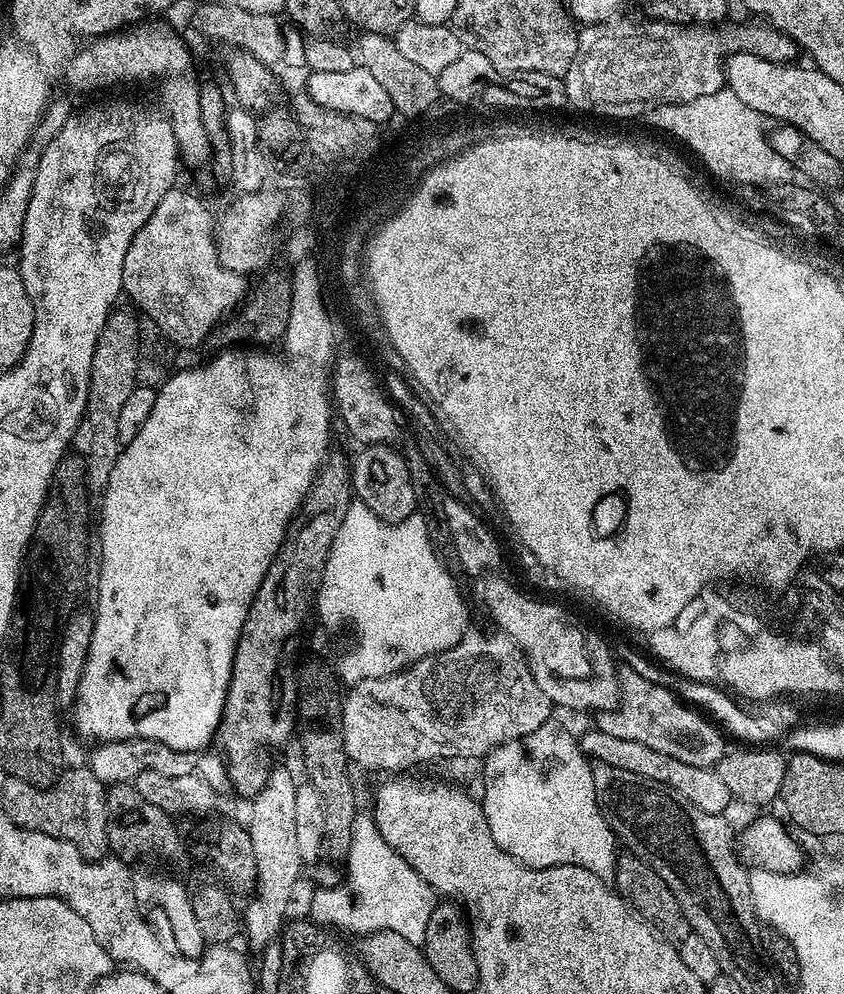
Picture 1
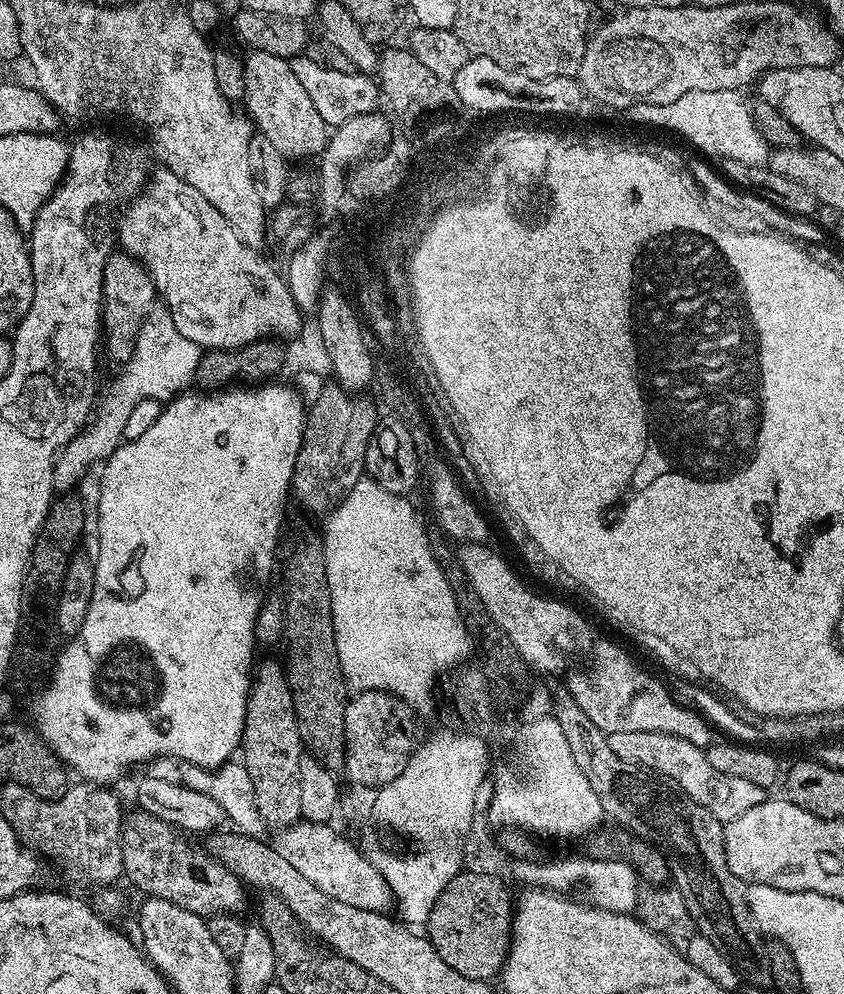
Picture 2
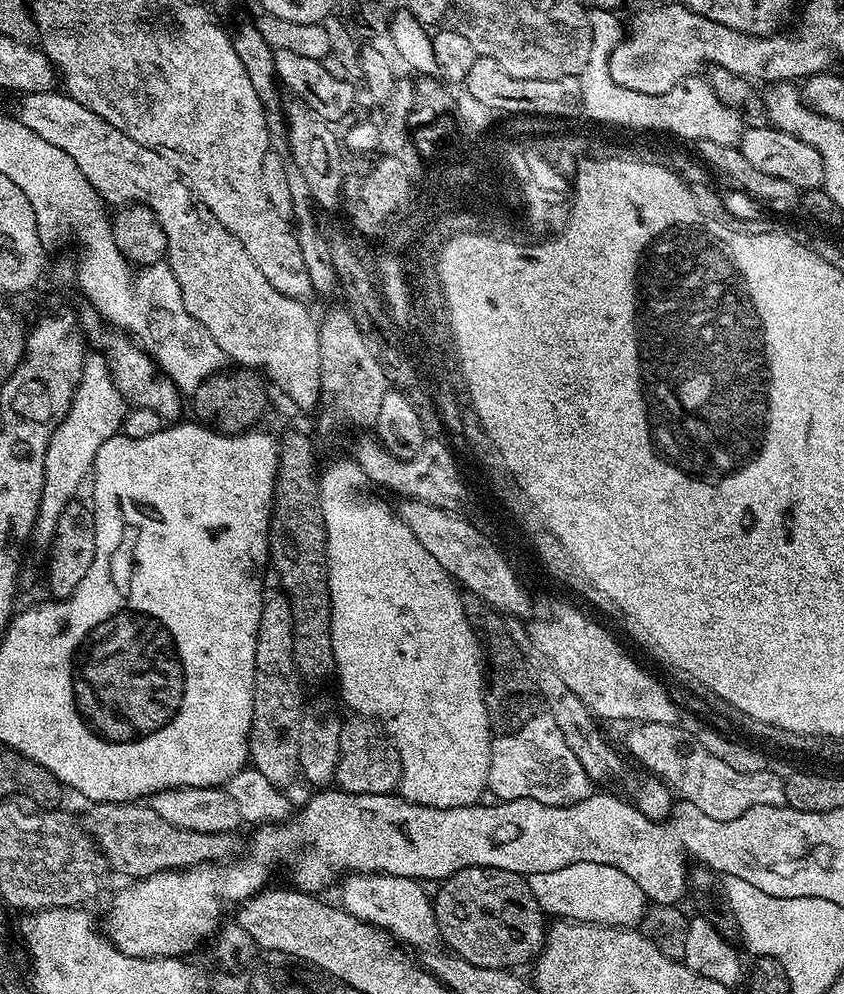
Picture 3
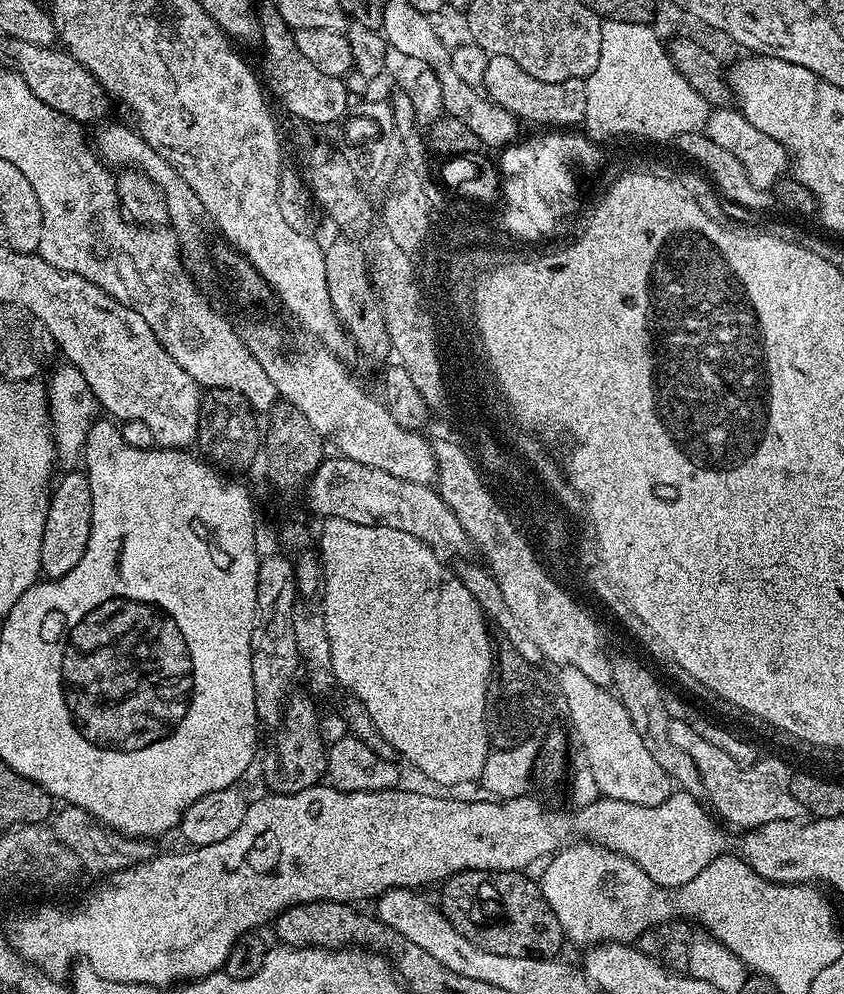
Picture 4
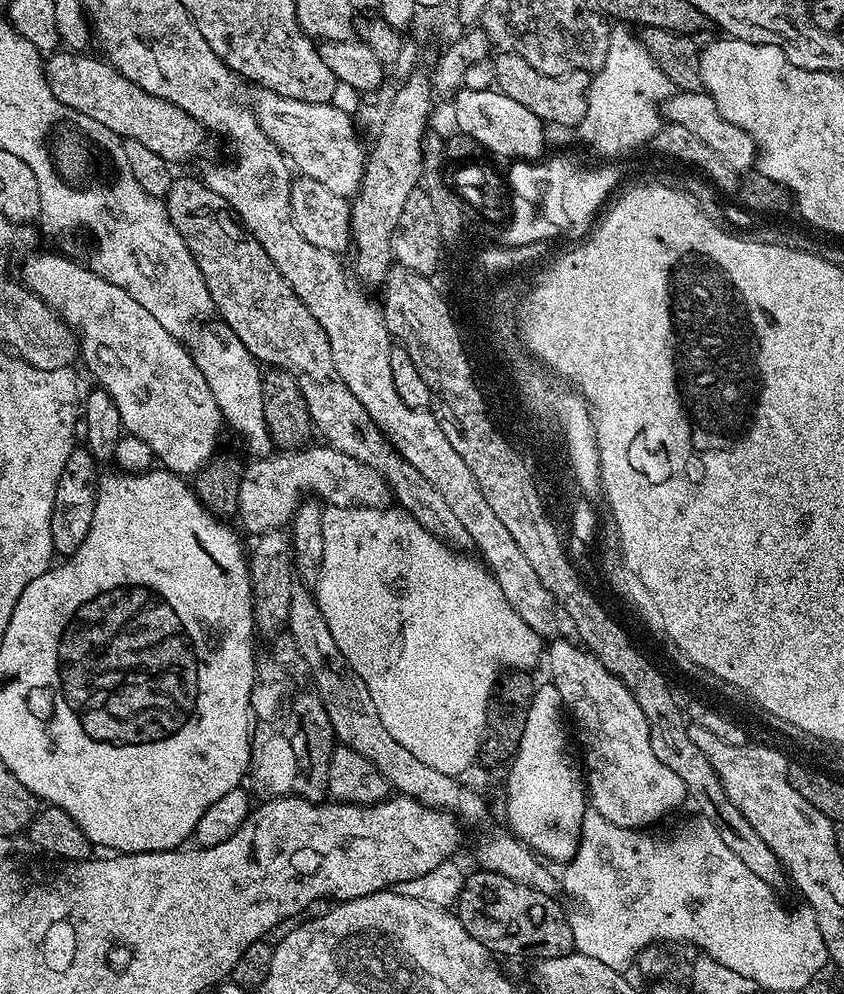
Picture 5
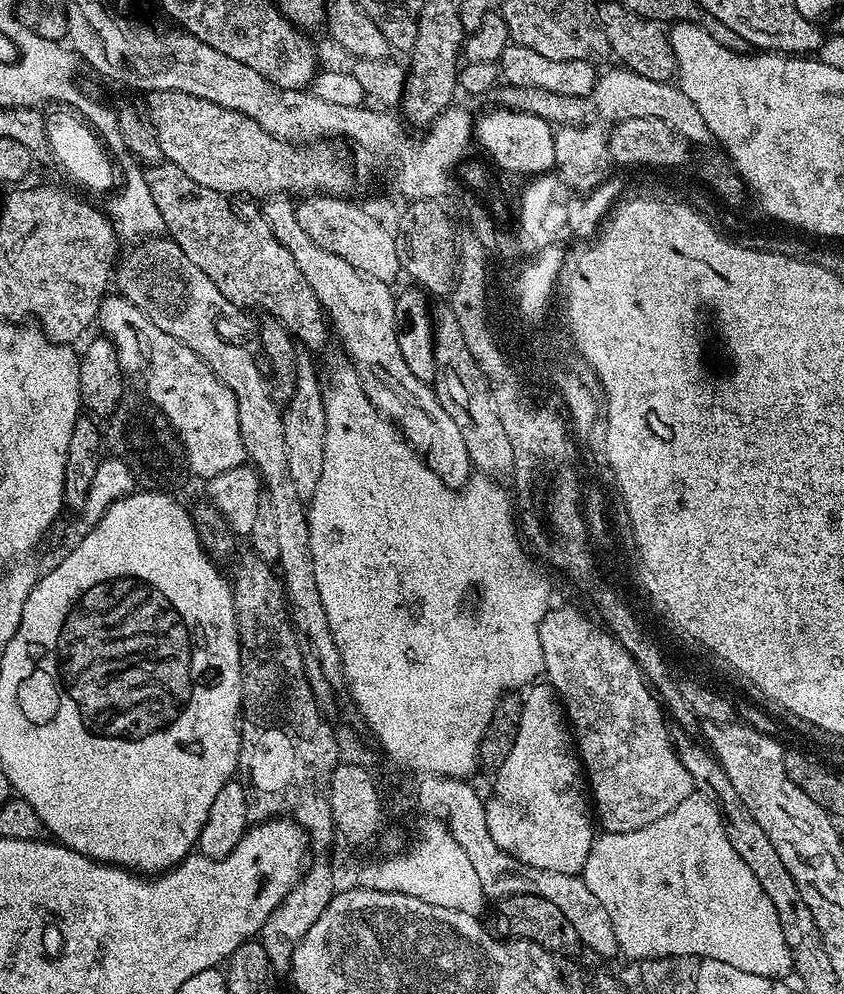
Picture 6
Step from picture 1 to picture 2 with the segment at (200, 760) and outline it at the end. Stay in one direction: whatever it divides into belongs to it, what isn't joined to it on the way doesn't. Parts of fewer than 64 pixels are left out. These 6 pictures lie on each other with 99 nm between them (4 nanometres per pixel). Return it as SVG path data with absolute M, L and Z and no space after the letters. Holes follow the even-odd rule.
M160 756L157 760L148 761L146 775L150 778L159 778L162 782L170 782L174 786L186 786L186 790L198 790L198 794L210 794L210 798L214 798L214 802L222 806L227 823L235 831L257 838L265 835L263 832L266 832L266 825L262 814L258 814L254 786L243 763L229 762L220 768L210 769L194 766L185 760L175 760L172 756Z

